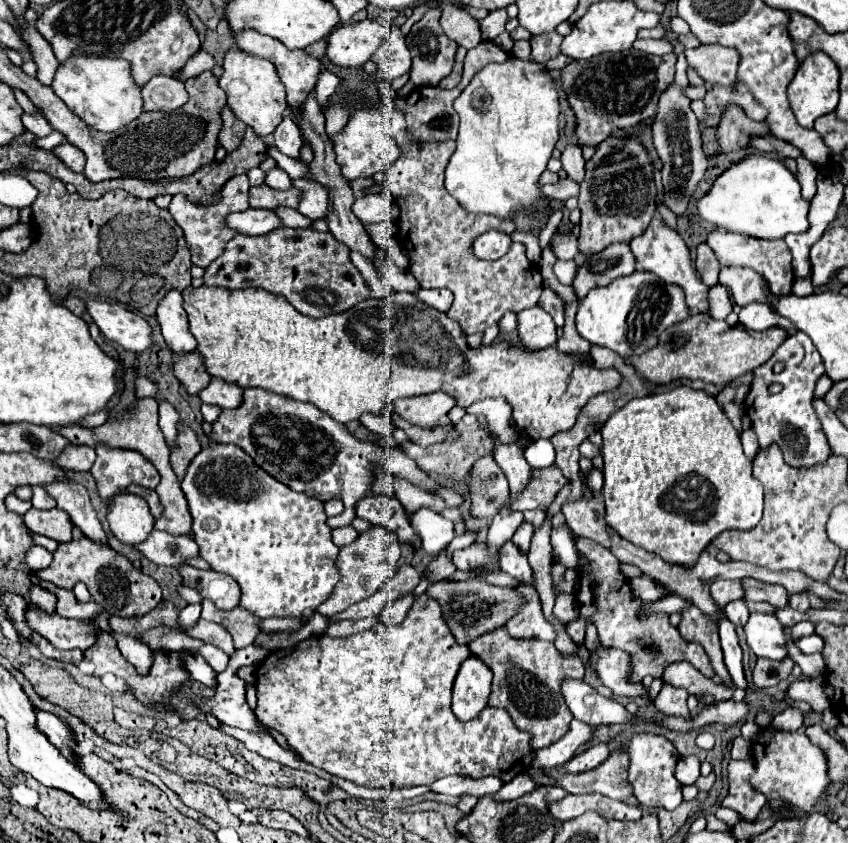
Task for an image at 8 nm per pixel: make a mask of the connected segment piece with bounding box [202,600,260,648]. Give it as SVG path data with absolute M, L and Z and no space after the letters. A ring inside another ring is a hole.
M202 600L202 618L222 624L232 634L236 648L250 646L254 642L256 634L260 632L258 630L260 618L240 606L232 608L230 612L222 612L210 600Z

